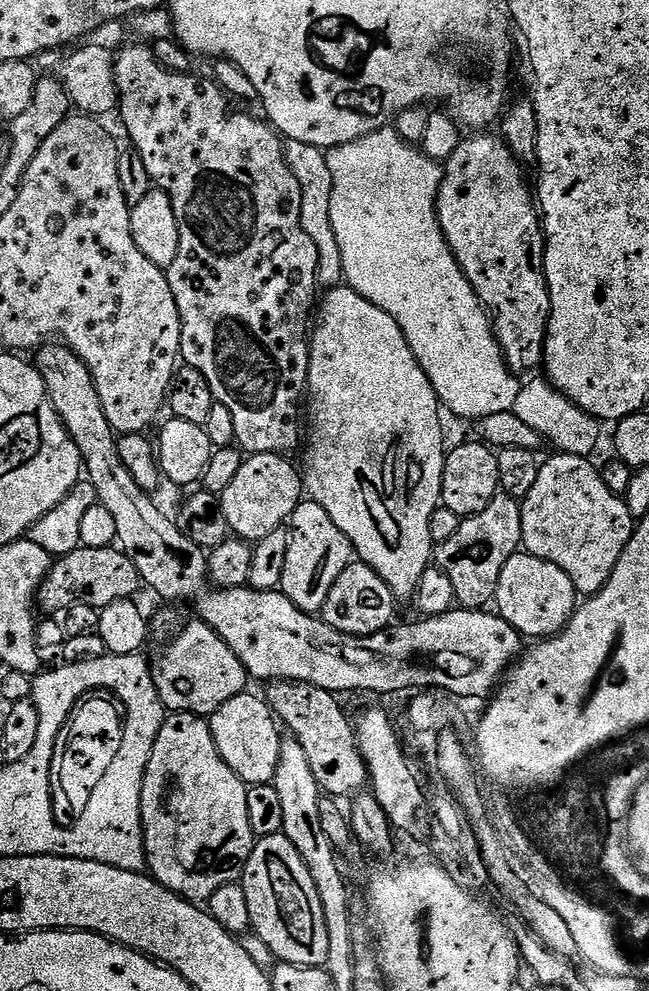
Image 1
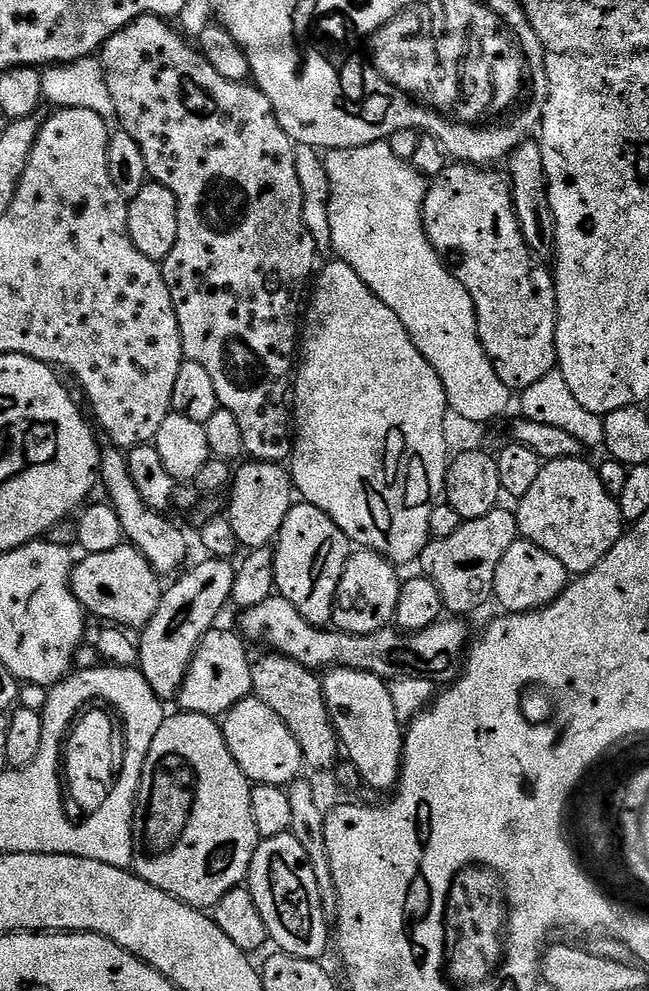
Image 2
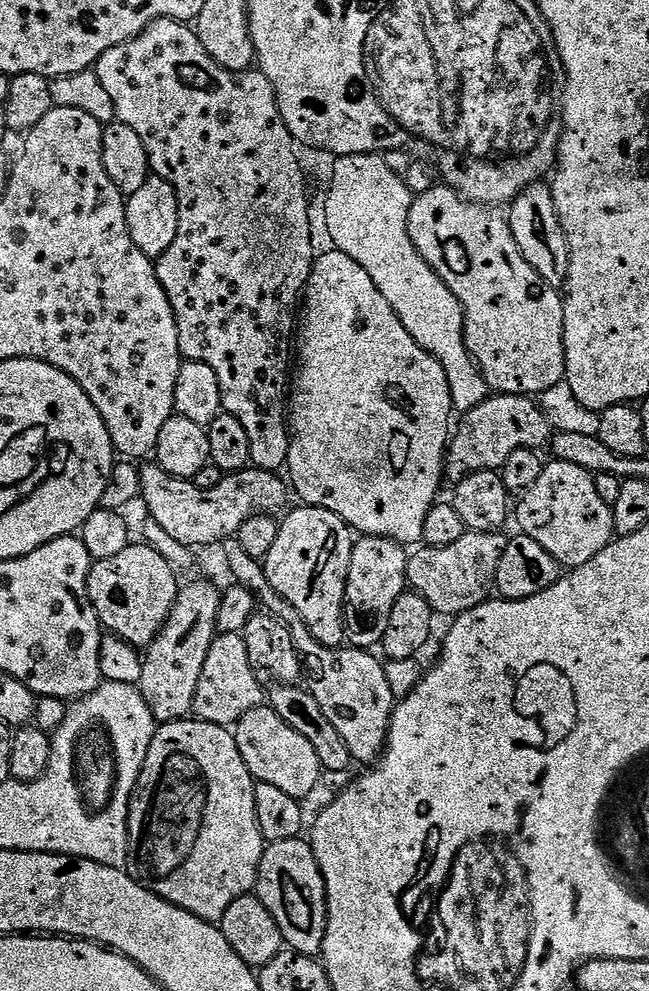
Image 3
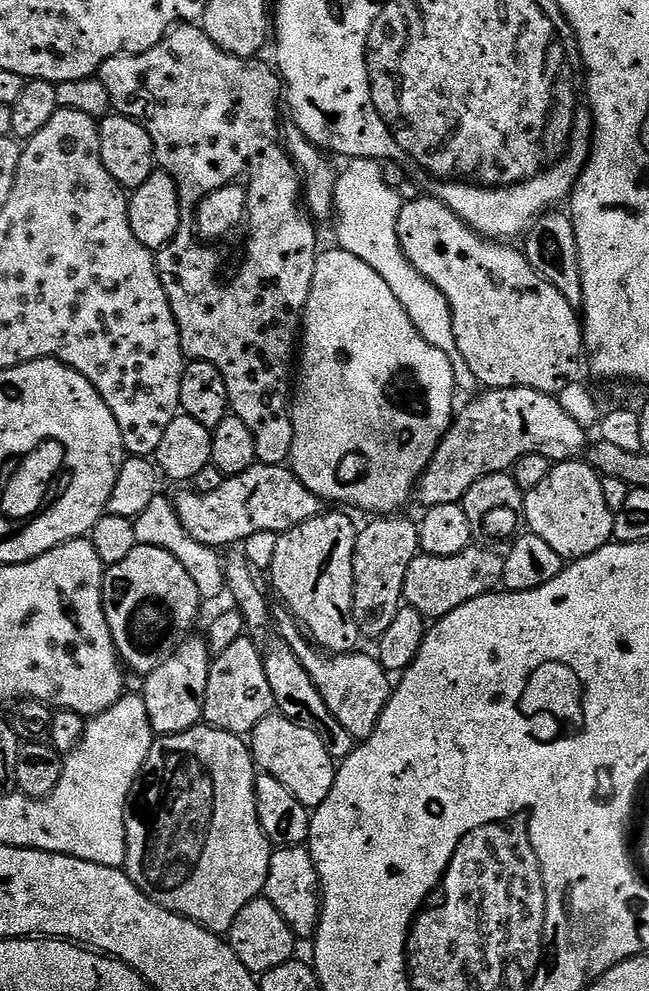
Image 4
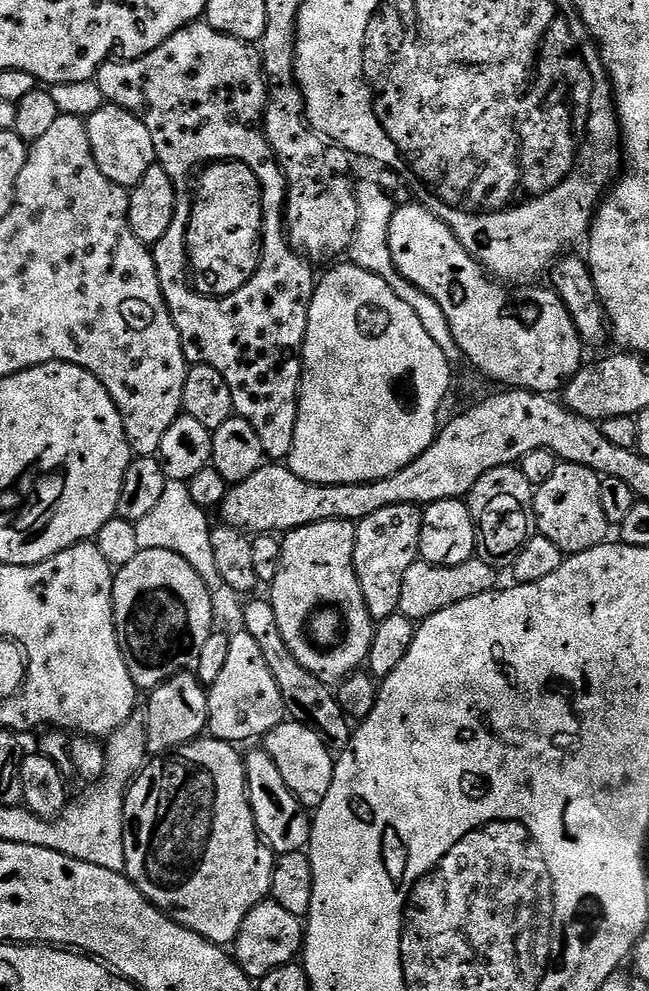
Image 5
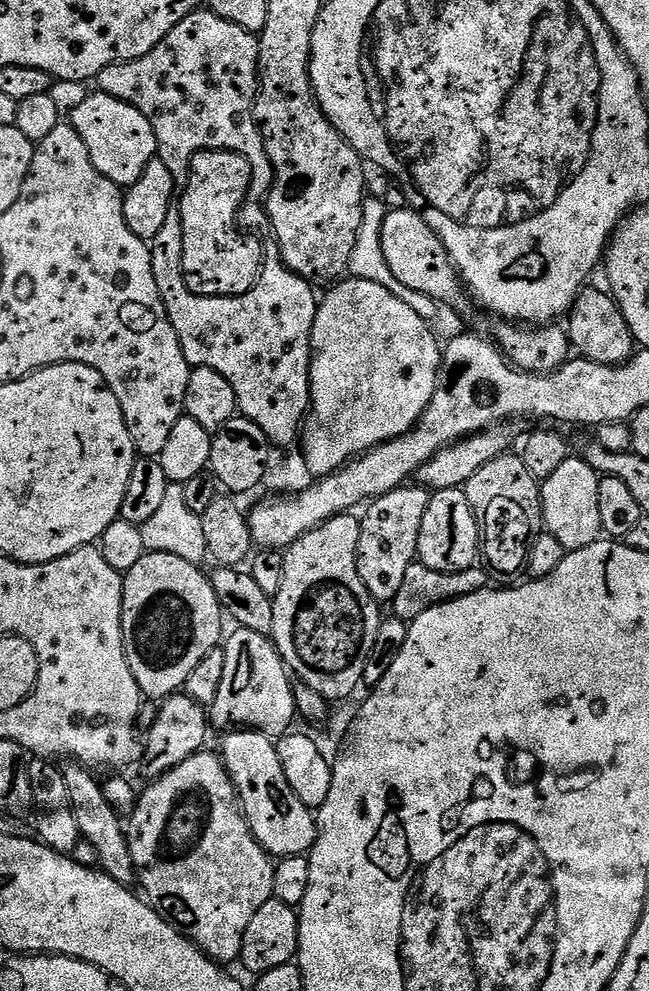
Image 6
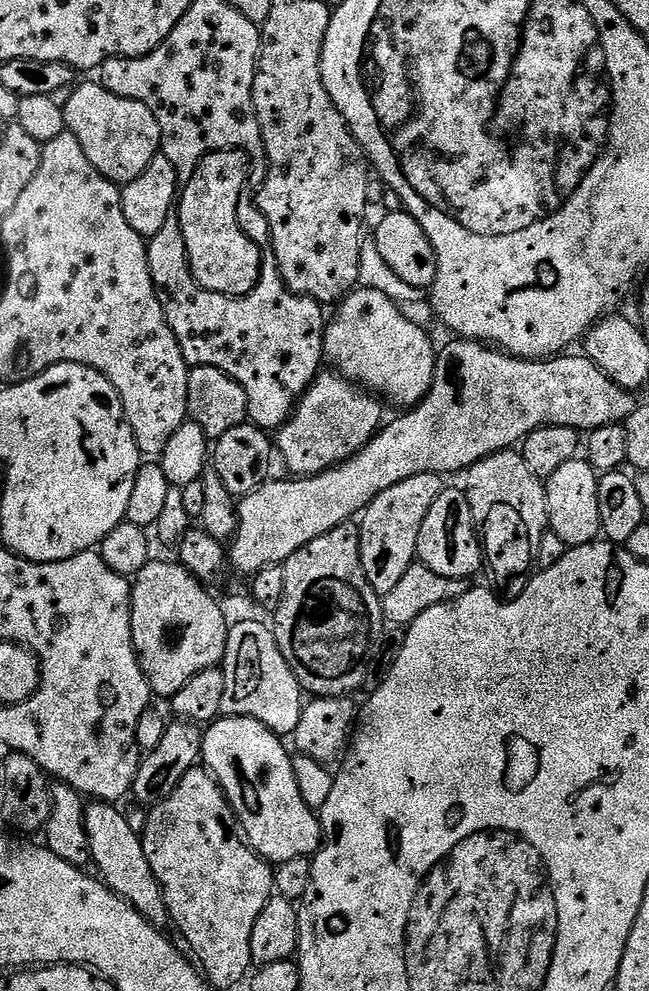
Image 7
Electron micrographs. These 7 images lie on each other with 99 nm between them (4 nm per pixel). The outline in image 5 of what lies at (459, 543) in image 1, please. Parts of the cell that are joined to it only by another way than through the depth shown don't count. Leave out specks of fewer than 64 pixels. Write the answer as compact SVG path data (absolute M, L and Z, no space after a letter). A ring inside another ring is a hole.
M417 559L406 570L406 578L402 578L401 614L419 622L438 614L438 610L446 610L446 606L458 606L458 602L466 602L466 598L478 598L478 594L493 591L497 587L496 572L487 564L487 559L480 559L467 560L462 566L434 566Z

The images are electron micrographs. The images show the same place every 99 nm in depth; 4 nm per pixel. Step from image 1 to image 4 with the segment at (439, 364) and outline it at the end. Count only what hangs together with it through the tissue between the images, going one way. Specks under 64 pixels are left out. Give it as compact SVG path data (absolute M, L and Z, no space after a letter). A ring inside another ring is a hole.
M353 160L337 175L334 190L334 221L336 220L336 236L339 247L345 248L354 258L362 258L370 270L374 270L394 290L394 298L402 302L402 310L410 314L410 322L430 342L430 346L438 346L446 358L450 358L450 366L454 366L454 378L457 389L461 393L477 391L478 385L466 366L466 358L458 354L458 342L454 342L454 328L452 326L452 311L438 286L434 286L406 258L402 246L398 242L398 214L402 201L395 187L384 177L384 172L375 160Z

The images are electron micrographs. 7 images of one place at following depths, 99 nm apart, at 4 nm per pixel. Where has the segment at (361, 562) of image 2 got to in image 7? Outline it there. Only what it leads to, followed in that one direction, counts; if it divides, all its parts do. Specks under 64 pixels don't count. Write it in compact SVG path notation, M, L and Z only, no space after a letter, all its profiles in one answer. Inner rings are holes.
M439 472L414 474L414 478L406 478L406 482L398 482L390 486L390 490L382 490L382 494L378 494L359 517L362 570L366 574L366 582L370 582L380 597L390 594L390 590L394 590L406 575L406 570L417 563L418 534L422 531L422 522L426 522L426 514L430 514L430 506L434 506L444 492L444 480Z

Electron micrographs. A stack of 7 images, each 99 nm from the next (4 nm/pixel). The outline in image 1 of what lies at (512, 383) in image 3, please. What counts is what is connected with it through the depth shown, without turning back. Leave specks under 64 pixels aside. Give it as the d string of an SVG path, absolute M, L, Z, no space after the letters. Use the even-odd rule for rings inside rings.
M499 134L493 136L472 136L461 139L458 150L454 150L452 157L443 165L444 177L440 183L440 193L436 199L436 217L440 223L440 229L444 231L446 242L458 262L458 266L466 274L470 286L476 292L476 297L484 305L492 322L492 330L496 334L496 341L500 344L502 354L506 358L509 368L517 374L525 374L531 368L539 369L544 359L544 339L548 336L548 319L550 318L550 294L548 283L544 277L544 229L542 217L538 211L537 201L534 199L533 189L530 187L530 180L524 177L525 169L514 153L508 149L508 143Z

